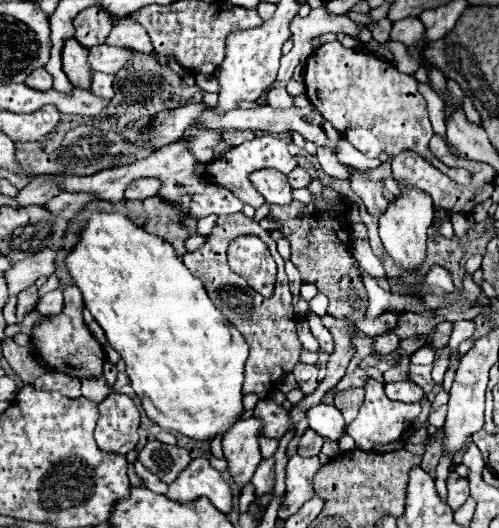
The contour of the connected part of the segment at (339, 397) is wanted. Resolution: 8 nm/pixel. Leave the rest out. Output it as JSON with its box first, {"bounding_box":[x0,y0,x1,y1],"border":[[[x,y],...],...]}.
{"bounding_box":[334,387,364,423],"border":[[[354,387],[338,391],[334,397],[334,405],[342,411],[346,423],[350,423],[358,415],[362,401],[364,401],[364,389],[354,389]]]}

